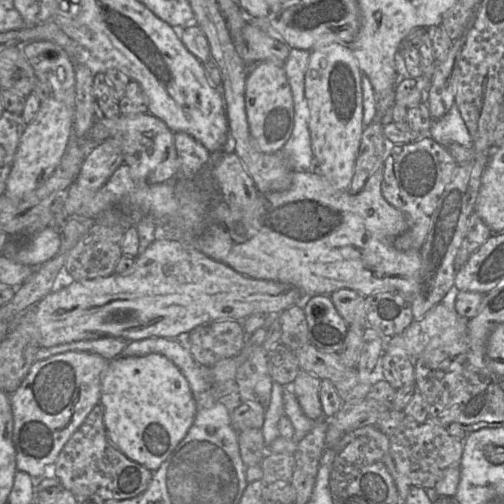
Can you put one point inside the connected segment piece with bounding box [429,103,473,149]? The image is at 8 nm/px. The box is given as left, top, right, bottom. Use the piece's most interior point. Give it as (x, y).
(451, 128)

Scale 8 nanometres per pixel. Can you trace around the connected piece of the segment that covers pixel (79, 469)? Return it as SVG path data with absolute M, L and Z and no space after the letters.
M100 404L87 415L83 423L66 442L54 462L55 477L62 488L74 496L95 493L105 501L133 498L146 490L153 472L129 459L110 440L103 422L103 409Z

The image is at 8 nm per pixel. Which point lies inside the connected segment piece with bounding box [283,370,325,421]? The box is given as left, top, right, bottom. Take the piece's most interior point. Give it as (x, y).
(306, 386)

